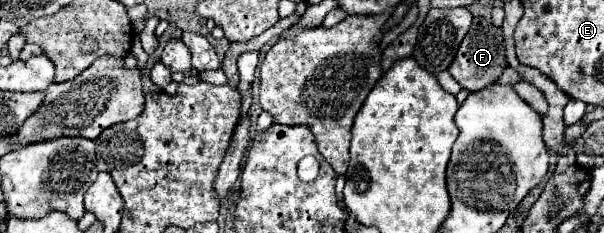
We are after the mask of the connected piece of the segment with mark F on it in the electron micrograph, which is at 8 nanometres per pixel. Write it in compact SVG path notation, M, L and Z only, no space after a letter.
M477 16L469 28L469 32L465 34L465 40L461 42L455 60L449 66L451 76L467 90L481 90L489 84L493 84L497 80L497 76L501 76L503 68L507 66L505 60L505 52L503 52L503 34L497 26L489 24L485 18Z

